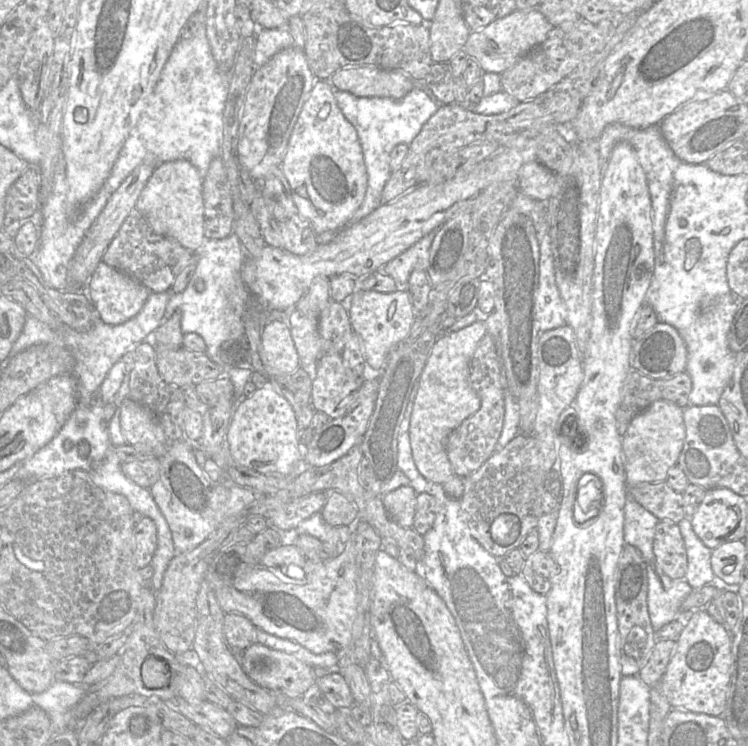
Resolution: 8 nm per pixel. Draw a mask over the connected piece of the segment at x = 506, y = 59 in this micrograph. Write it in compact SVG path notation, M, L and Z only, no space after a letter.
M538 8L516 10L503 18L496 18L483 29L471 31L463 50L478 62L484 72L501 74L543 43L552 28Z

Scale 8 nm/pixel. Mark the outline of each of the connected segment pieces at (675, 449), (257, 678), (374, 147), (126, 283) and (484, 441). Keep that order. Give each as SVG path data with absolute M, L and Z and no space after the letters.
M657 400L632 419L625 435L622 436L626 482L628 486L636 486L640 483L662 482L667 479L668 471L677 464L684 445L685 425L683 411L683 408L673 402Z
M254 642L239 655L239 661L246 675L257 685L296 698L305 694L316 683L314 667L283 651L271 649Z
M416 86L400 100L385 97L358 97L337 89L334 89L334 96L345 118L356 129L367 171L365 197L351 219L347 221L347 226L350 226L382 204L382 191L392 173L390 168L391 151L398 144L410 145L421 131L422 126L440 105L436 104L434 99L422 88Z
M104 261L97 265L86 284L85 292L98 317L109 325L122 324L136 316L150 295L150 291L142 283L109 266Z
M488 333L480 341L470 360L469 379L480 398L481 406L474 415L454 429L446 441L446 452L453 472L460 477L470 475L490 458L495 452L504 425L505 394L501 385L498 353L495 342Z

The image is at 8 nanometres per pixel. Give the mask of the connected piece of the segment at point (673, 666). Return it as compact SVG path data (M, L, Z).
M705 609L685 617L685 626L676 640L675 652L659 687L673 709L721 717L732 672L732 635L726 625L716 622Z

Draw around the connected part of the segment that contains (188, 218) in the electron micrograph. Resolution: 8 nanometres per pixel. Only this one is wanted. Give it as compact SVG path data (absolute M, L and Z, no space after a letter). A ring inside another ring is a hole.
M185 159L157 165L141 191L135 207L147 219L155 233L179 242L189 251L197 251L206 240L203 179L198 170Z

